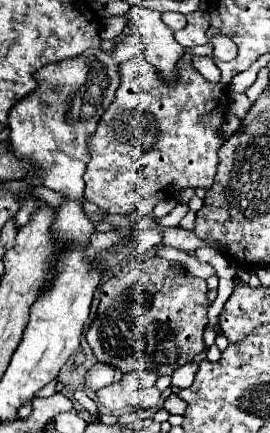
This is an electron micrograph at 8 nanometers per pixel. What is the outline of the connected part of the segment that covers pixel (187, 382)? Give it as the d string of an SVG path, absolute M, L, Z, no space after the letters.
M186 363L184 367L178 367L178 371L174 371L174 373L172 373L172 385L174 385L174 387L178 387L178 389L190 387L190 385L192 385L192 381L194 381L196 369L198 369L198 365L196 365L196 363Z

